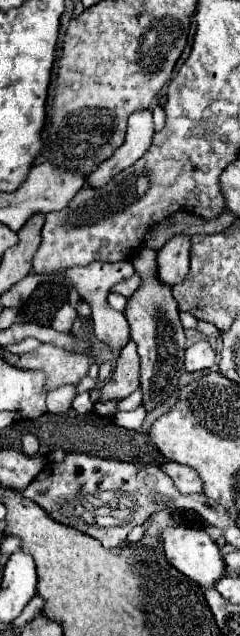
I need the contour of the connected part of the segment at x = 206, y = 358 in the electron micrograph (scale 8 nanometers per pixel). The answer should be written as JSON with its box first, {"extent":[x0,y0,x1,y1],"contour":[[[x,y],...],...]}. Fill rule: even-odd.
{"extent":[185,340,217,372],"contour":[[[199,340],[185,350],[185,370],[197,372],[197,370],[211,368],[215,364],[215,356],[217,354],[211,348],[211,344],[207,340]]]}

